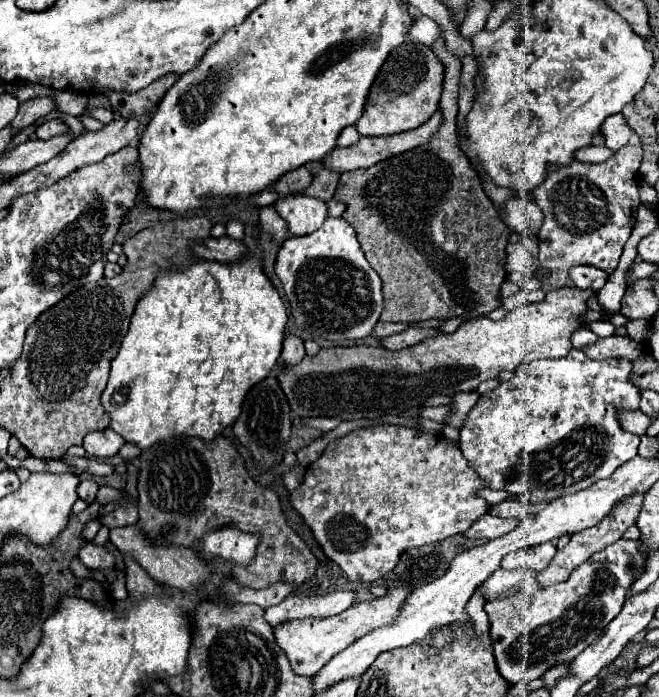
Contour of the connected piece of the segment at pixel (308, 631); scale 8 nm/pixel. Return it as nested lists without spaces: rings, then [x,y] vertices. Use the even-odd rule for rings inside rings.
[[[408,587],[388,589],[384,597],[376,597],[372,601],[356,603],[356,605],[348,607],[346,611],[342,611],[340,615],[334,615],[334,617],[326,617],[326,619],[320,619],[320,621],[316,621],[316,619],[298,619],[298,621],[292,621],[292,623],[284,623],[284,625],[276,627],[274,635],[276,635],[278,645],[284,647],[284,653],[288,657],[288,661],[290,661],[292,671],[296,675],[312,677],[336,653],[340,653],[348,645],[352,645],[362,635],[370,633],[372,629],[392,625],[396,621],[396,615],[400,613],[400,603],[404,603],[404,599],[408,599],[408,595],[410,595]]]

